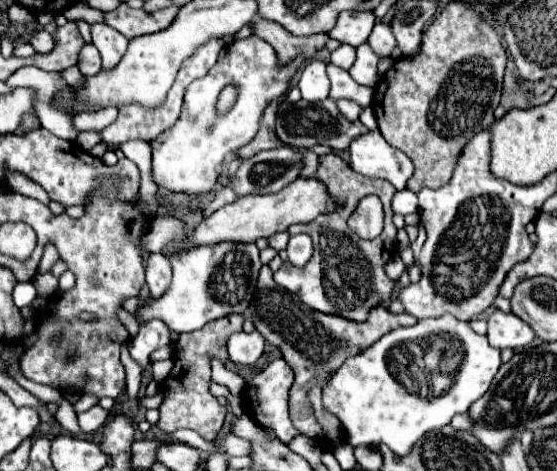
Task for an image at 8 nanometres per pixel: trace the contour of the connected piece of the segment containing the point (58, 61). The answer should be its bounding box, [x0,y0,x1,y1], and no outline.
[22,21,84,73]

